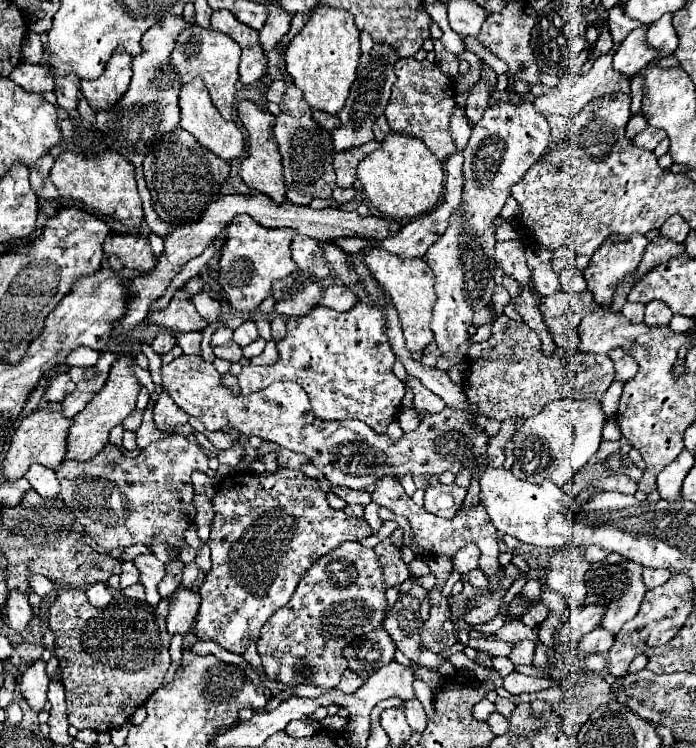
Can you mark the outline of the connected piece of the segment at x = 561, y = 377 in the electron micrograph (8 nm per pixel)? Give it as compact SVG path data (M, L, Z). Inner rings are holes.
M498 316L494 320L492 336L486 342L472 342L466 362L468 380L464 384L464 392L468 400L478 404L478 408L494 420L514 416L530 418L548 402L560 398L600 400L614 380L614 366L608 354L586 354L578 350L578 354L562 360L554 354L544 356L538 334L524 322L514 322L508 316Z

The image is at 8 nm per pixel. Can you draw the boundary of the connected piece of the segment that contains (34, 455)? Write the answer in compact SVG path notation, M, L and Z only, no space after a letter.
M50 402L46 408L38 408L26 418L22 418L18 430L12 436L10 450L4 458L4 476L6 480L18 480L24 476L28 466L32 464L42 464L48 468L60 466L60 462L66 456L66 438L68 438L68 428L72 426L72 418L66 418L62 414L62 406L56 402Z

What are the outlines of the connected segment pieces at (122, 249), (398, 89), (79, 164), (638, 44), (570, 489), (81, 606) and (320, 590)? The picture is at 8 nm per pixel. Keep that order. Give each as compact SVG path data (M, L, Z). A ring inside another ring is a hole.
M132 232L132 236L124 234L112 234L104 242L104 252L108 256L116 254L126 268L150 272L156 266L156 256L150 250L148 238L144 238L140 232Z
M400 58L396 62L396 76L398 78L392 86L392 96L390 96L390 102L388 102L386 112L384 112L390 128L394 132L404 132L404 134L420 138L444 162L454 152L454 142L452 142L452 134L450 134L450 116L452 116L452 110L454 110L454 104L456 104L454 82L440 72L438 64L428 62L428 60L418 62L416 58Z
M66 150L56 158L56 162L50 170L50 180L58 188L60 196L74 198L74 200L94 208L100 214L110 214L114 220L122 222L130 230L140 228L142 200L140 200L140 194L136 188L134 166L122 154L118 154L114 150L106 150L92 158L86 158L82 154L74 154L74 152Z
M642 24L640 28L632 30L632 34L628 34L628 38L622 42L618 52L614 54L614 68L618 72L632 76L638 70L646 68L658 56L658 50L646 44L648 28L650 28L648 24Z
M602 440L600 448L588 462L588 466L584 466L584 470L580 470L575 474L572 480L568 482L568 486L564 486L564 492L572 498L576 498L584 488L596 488L596 490L620 490L624 494L634 494L638 490L636 482L630 480L626 474L616 474L612 472L605 461L611 453L620 452L622 444L620 442L608 442Z
M60 590L50 606L50 628L56 636L56 656L62 670L62 684L66 690L68 722L78 730L90 728L96 732L112 730L130 720L134 710L162 686L170 668L170 634L166 620L148 602L118 596L108 606L94 608L82 590Z
M344 542L344 546L338 546L336 550L332 550L332 554L320 558L320 562L316 562L316 566L312 566L312 570L304 574L288 604L276 610L262 628L258 640L258 654L262 658L266 678L288 686L308 684L308 686L322 686L328 690L336 688L344 668L348 668L344 658L344 648L350 642L354 642L358 636L376 630L384 620L384 610L388 606L384 590L386 586L384 586L382 566L374 550L368 550L358 542Z

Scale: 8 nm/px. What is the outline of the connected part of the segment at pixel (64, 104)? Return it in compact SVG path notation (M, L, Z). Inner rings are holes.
M66 74L66 76L56 76L56 88L54 94L58 98L58 106L64 110L74 110L78 106L78 100L82 98L80 92L80 78L76 74Z

